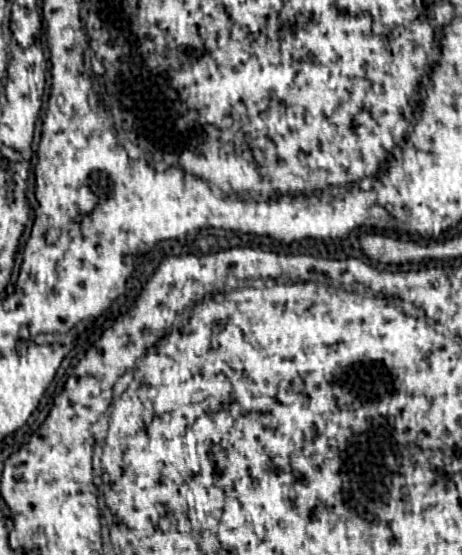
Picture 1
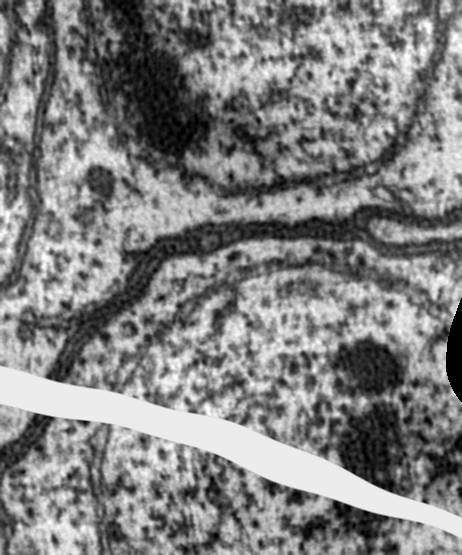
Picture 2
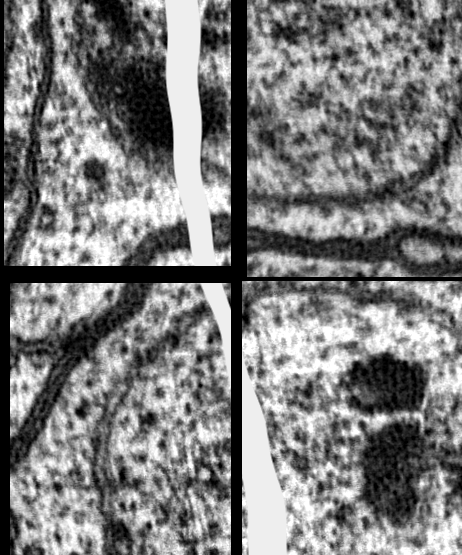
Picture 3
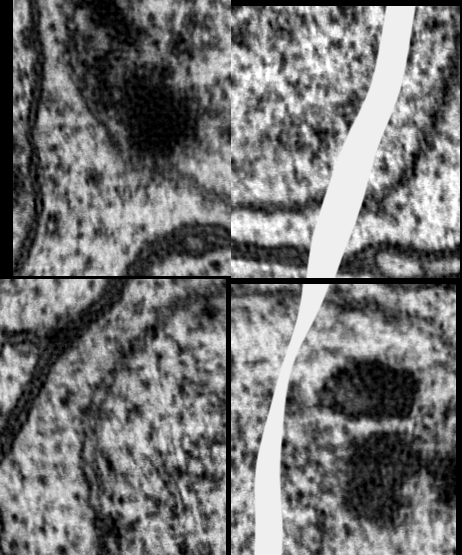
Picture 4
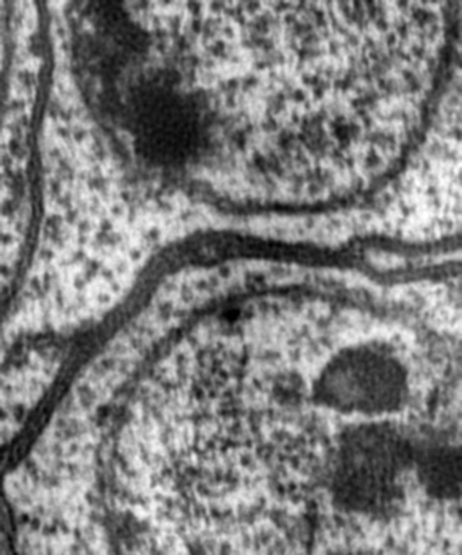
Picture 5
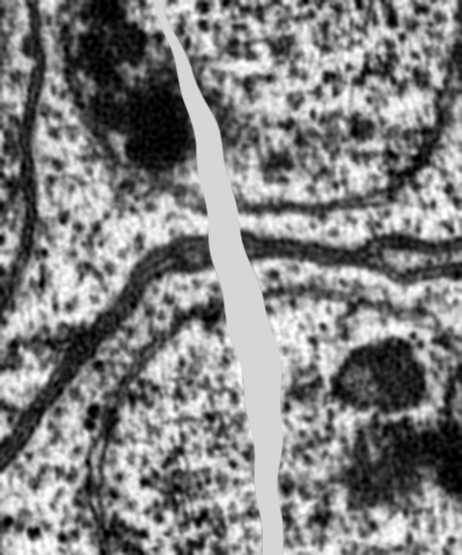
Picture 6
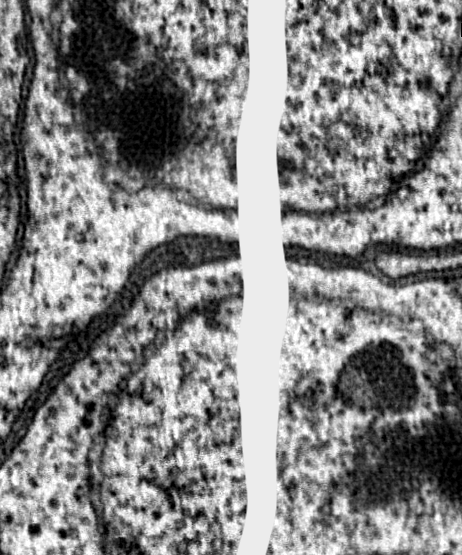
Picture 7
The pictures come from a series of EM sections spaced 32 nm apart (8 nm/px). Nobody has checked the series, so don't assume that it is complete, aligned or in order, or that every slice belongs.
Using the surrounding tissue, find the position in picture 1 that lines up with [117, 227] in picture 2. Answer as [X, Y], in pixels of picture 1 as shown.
[116, 230]

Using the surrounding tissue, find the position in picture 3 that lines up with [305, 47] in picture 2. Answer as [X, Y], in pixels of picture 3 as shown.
[338, 48]

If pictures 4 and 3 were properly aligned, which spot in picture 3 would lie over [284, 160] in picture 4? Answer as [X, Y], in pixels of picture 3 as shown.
[344, 155]

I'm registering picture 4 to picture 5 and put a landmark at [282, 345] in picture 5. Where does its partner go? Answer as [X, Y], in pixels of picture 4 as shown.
[272, 350]

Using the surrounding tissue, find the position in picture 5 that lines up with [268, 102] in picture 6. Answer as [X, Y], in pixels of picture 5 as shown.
[250, 105]

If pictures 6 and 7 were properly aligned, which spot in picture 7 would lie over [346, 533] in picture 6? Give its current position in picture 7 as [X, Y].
[349, 536]

